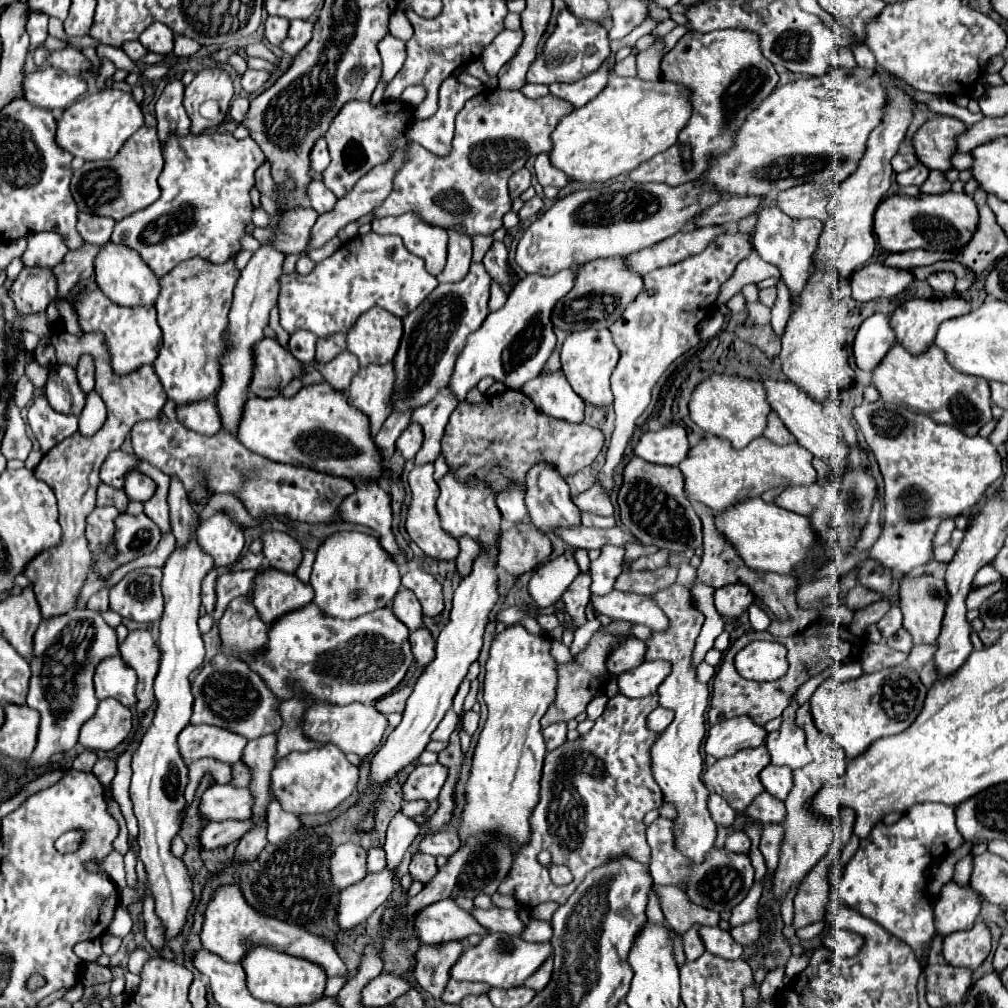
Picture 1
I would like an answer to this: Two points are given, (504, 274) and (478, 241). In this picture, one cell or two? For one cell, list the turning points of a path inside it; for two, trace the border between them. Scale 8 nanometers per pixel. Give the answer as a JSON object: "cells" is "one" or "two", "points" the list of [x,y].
{"cells":"two","points":[[482,263],[485,254],[489,251],[489,248],[491,248],[494,241]]}

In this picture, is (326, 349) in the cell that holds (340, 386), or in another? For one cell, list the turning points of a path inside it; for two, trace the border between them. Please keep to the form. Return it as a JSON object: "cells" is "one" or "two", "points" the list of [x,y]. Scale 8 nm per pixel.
{"cells":"two","points":[[315,362],[322,365],[324,363],[329,363],[333,358],[338,357],[339,354],[348,351]]}

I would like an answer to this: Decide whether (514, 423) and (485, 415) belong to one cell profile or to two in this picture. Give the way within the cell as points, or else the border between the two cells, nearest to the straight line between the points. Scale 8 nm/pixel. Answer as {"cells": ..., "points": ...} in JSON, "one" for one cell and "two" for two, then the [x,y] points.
{"cells":"one","points":[[500,415]]}

